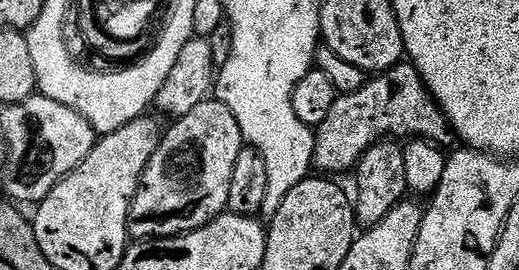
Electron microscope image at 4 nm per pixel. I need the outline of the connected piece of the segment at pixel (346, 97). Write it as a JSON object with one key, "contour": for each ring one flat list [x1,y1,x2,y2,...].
{"contour":[[400,61,390,71,376,74,357,91,338,96,325,121,320,123,315,136,314,166,327,171,354,168,364,151,388,131,388,136,399,141,426,139,429,143,444,145,453,139,451,125,435,98,428,91,415,64]]}

